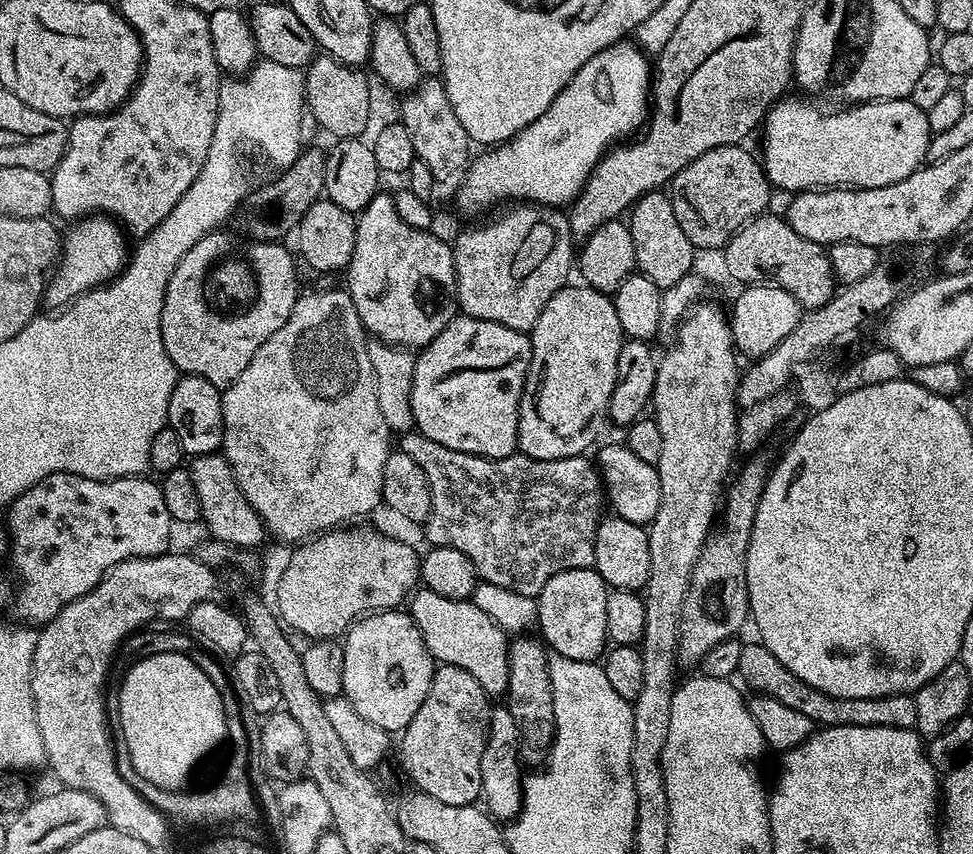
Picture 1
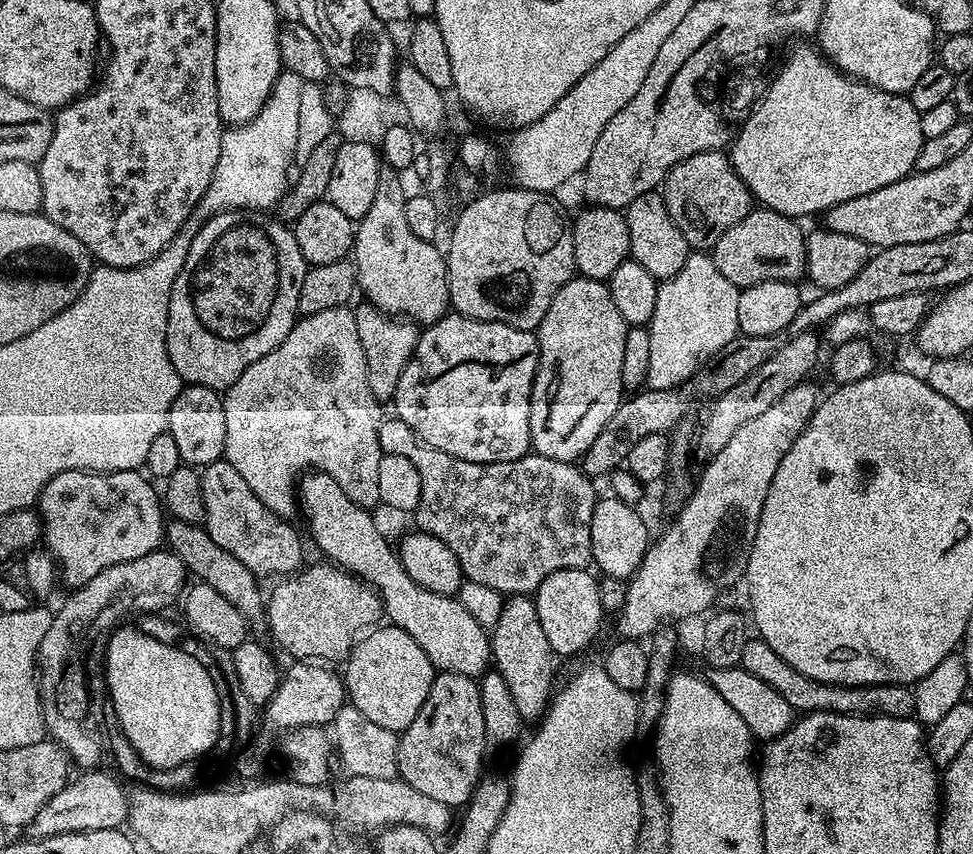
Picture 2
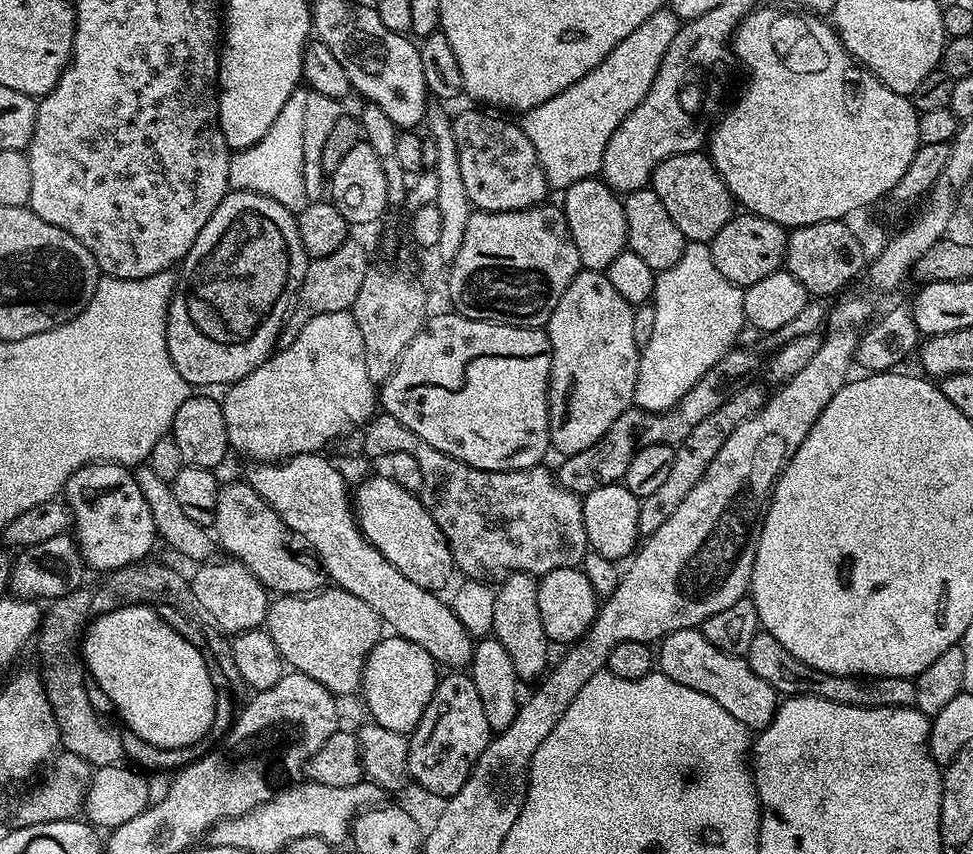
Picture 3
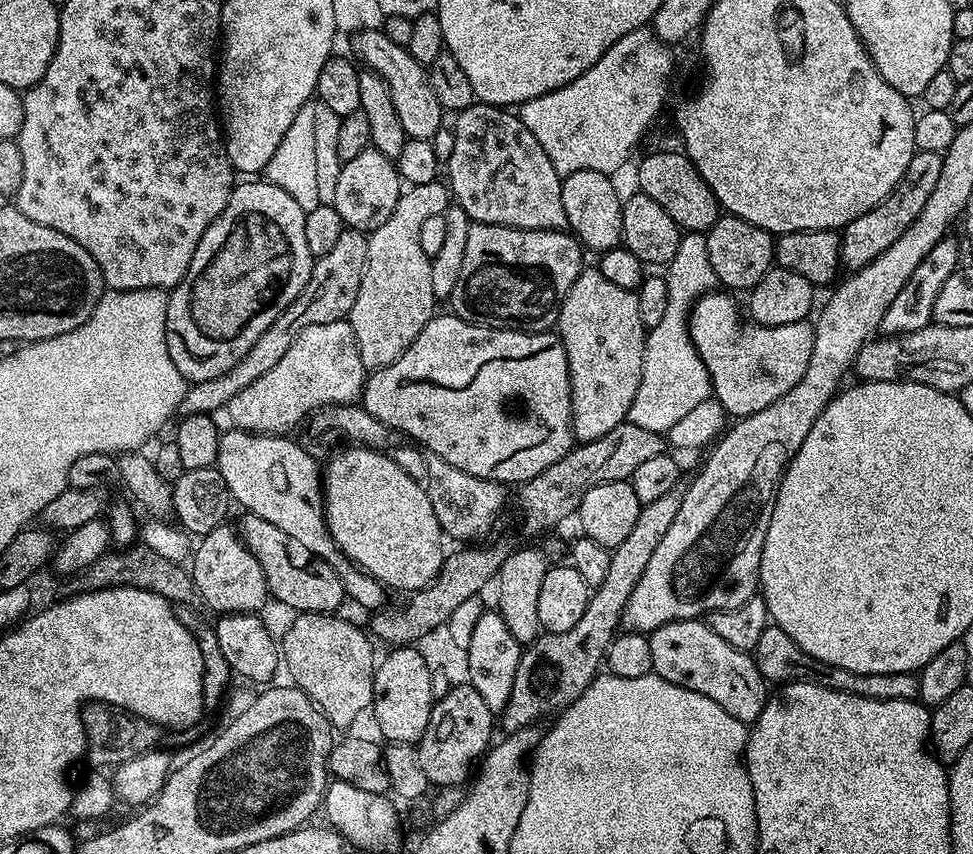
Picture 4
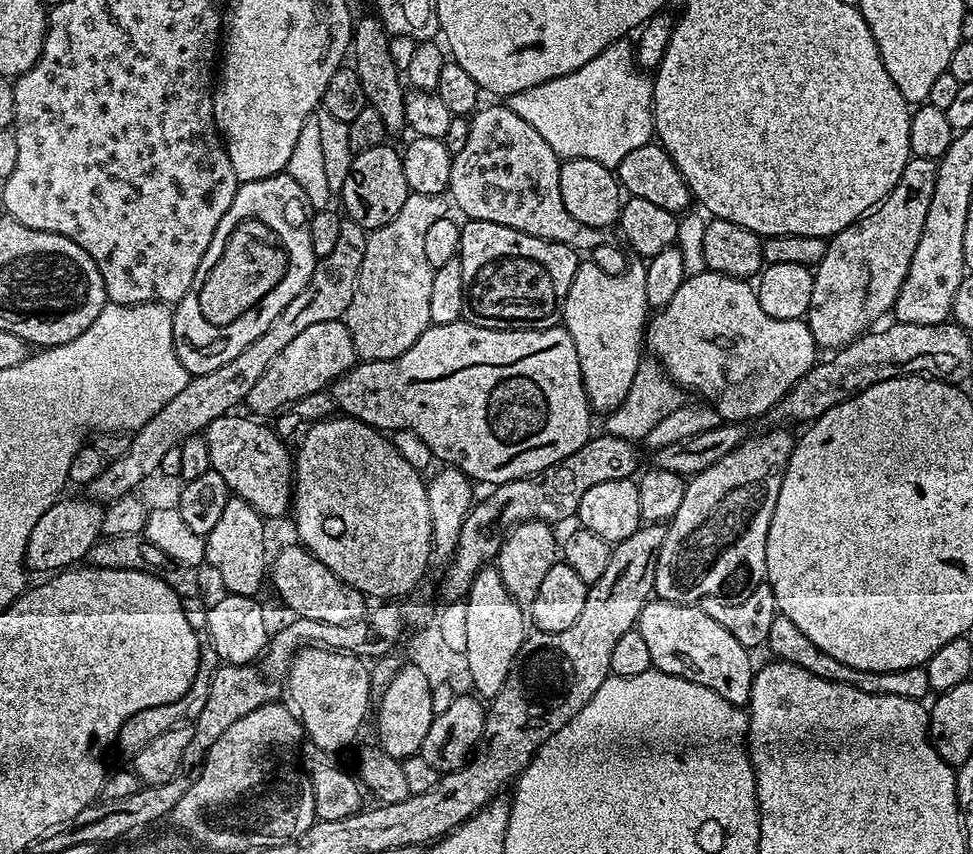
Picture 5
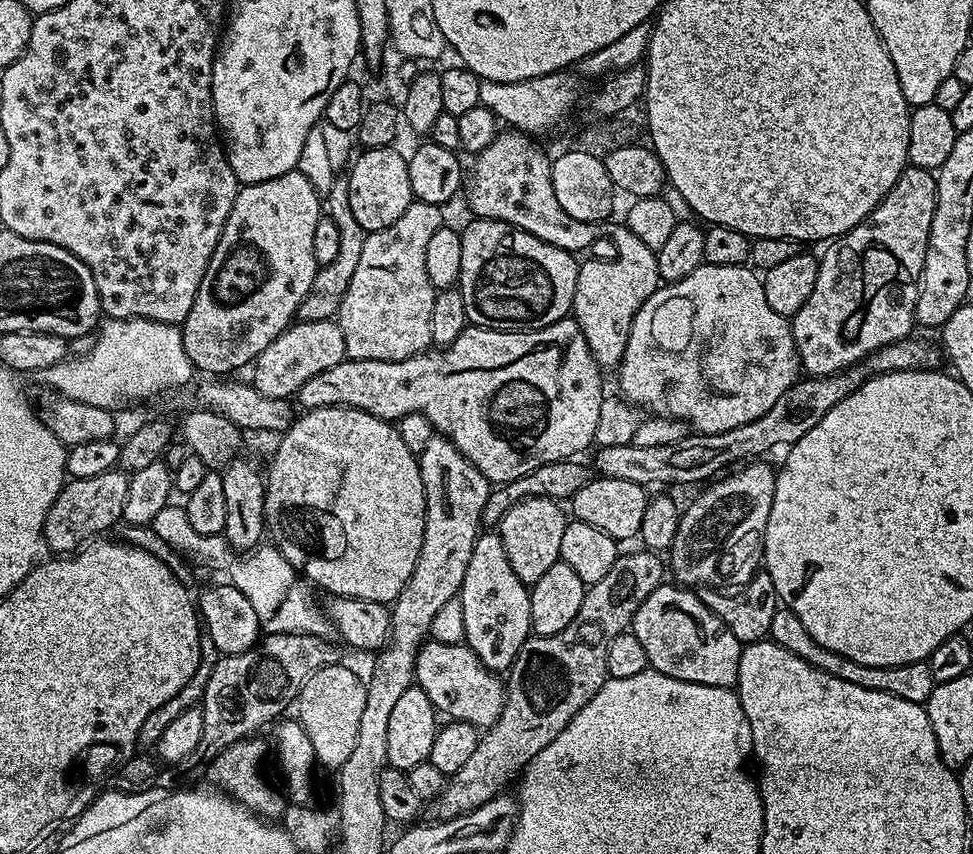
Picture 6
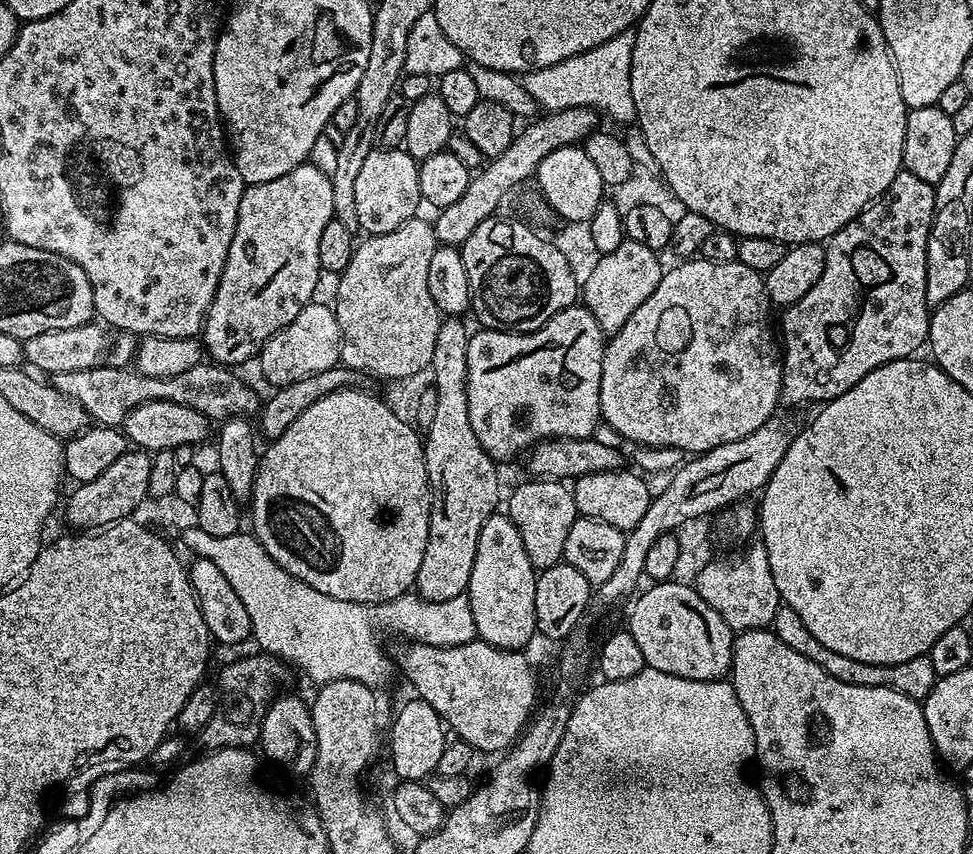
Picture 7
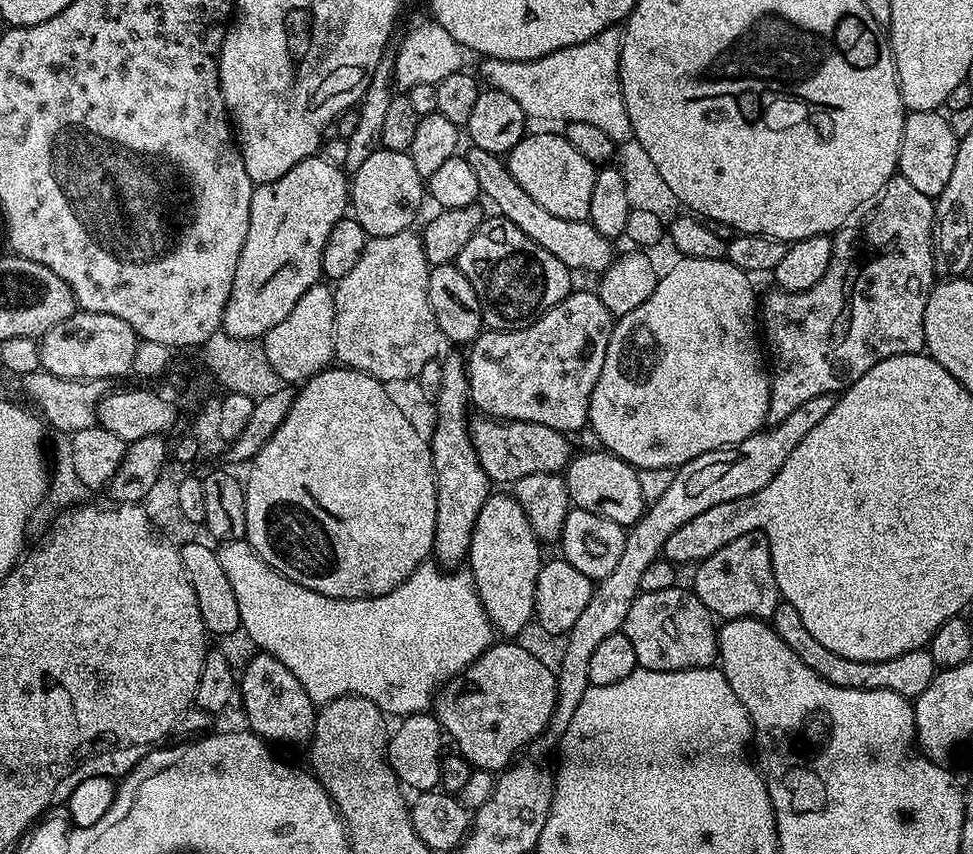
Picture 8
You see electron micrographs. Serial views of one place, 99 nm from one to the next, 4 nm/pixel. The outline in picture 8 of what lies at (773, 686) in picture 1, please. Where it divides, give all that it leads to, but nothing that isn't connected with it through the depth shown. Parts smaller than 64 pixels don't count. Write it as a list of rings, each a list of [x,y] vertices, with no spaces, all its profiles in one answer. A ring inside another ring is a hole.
[[[783,602],[774,610],[770,623],[772,629],[778,634],[778,638],[782,638],[782,642],[786,642],[786,646],[790,646],[790,650],[794,650],[794,654],[798,654],[798,658],[802,658],[802,662],[806,662],[806,666],[814,670],[814,674],[846,690],[890,690],[894,694],[915,698],[922,694],[922,690],[926,690],[926,686],[930,686],[930,682],[936,677],[938,671],[928,648],[910,650],[906,654],[898,654],[898,658],[889,660],[842,658],[842,654],[834,654],[834,650],[826,650],[822,642],[813,638],[810,630],[806,630],[806,626],[802,623],[798,610],[794,610],[794,606]]]

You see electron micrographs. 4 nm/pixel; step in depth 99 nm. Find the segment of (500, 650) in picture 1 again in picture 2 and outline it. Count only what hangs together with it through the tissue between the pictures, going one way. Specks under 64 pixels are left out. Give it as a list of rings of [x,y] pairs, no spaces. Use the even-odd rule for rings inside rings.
[[[309,471],[300,477],[298,481],[298,504],[302,509],[302,516],[308,519],[308,528],[312,531],[312,540],[325,552],[327,559],[338,568],[344,568],[353,576],[360,577],[366,584],[372,585],[384,603],[384,616],[395,627],[404,628],[422,650],[426,650],[426,658],[430,658],[433,669],[440,672],[453,672],[454,674],[466,674],[473,678],[479,678],[489,671],[492,658],[492,646],[489,633],[479,624],[475,618],[466,611],[466,606],[460,604],[456,596],[443,596],[434,594],[422,586],[418,586],[404,573],[404,567],[400,564],[399,555],[388,545],[386,537],[380,533],[376,525],[373,513],[367,508],[358,506],[334,478],[325,472]]]

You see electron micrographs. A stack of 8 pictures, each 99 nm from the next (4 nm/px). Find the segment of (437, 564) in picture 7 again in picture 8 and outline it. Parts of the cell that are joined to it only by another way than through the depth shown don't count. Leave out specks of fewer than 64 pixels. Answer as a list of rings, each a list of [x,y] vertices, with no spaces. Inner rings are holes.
[[[445,355],[442,360],[441,389],[434,399],[436,405],[436,429],[430,432],[432,465],[436,475],[438,514],[432,543],[435,563],[448,570],[456,570],[467,561],[470,538],[474,534],[474,522],[490,495],[488,475],[478,462],[472,445],[470,431],[470,385],[466,360],[461,356]]]

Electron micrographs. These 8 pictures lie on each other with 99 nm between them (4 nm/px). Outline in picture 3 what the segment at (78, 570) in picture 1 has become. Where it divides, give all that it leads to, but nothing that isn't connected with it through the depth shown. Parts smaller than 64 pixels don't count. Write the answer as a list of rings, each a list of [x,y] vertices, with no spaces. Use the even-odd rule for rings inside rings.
[[[88,464],[80,468],[64,484],[62,499],[72,513],[74,539],[79,544],[80,553],[89,569],[97,568],[100,574],[116,571],[131,564],[138,564],[149,555],[152,543],[157,543],[154,518],[150,515],[150,506],[142,498],[142,490],[136,481],[135,471],[122,464]]]

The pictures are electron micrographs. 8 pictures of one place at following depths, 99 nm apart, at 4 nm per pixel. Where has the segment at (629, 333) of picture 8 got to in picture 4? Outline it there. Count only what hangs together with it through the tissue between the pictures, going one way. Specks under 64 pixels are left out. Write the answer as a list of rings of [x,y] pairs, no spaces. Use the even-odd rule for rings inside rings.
[[[713,290],[700,297],[688,317],[688,330],[706,370],[709,371],[715,398],[720,400],[729,417],[743,418],[750,414],[758,414],[758,410],[766,410],[766,406],[778,402],[778,398],[782,398],[786,390],[794,390],[794,386],[802,382],[802,374],[806,374],[810,366],[810,353],[814,350],[816,329],[811,323],[802,320],[790,322],[790,326],[766,326],[755,322],[743,324],[740,321],[741,305],[739,308],[732,296],[735,295],[724,290]]]

